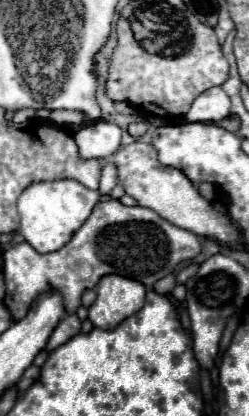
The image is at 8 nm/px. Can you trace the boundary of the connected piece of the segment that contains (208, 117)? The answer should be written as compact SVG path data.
M214 86L202 92L192 108L186 114L188 122L220 122L230 114L230 96L220 88Z

